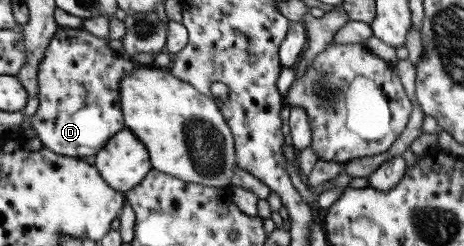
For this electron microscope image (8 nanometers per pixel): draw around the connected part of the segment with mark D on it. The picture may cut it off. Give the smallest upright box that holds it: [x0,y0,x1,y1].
[29,27,134,157]

